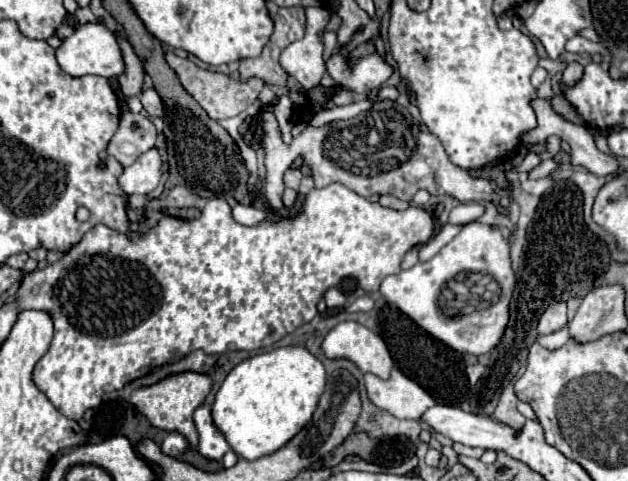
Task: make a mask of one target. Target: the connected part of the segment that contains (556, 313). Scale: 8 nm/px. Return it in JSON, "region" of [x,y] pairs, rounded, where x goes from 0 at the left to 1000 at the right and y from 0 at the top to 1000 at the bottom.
{"region":[[[885,626],[879,630],[857,667],[857,692],[879,692],[889,688],[901,672],[901,630]]]}

